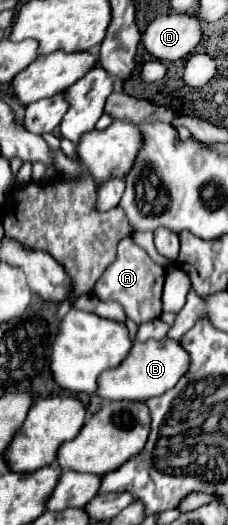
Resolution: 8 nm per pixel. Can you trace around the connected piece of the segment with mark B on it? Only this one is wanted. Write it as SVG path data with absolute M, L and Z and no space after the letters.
M162 338L162 340L146 340L134 342L128 358L116 366L114 370L104 370L98 376L98 390L96 396L104 400L136 400L146 402L148 398L162 396L166 390L174 388L176 382L186 374L190 366L190 358L180 346L180 342Z

